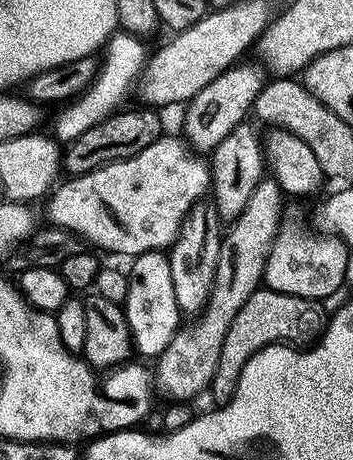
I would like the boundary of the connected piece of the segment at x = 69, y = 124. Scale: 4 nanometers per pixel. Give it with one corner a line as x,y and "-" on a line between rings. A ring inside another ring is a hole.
124,30
110,36
108,44
103,49
103,59
100,61
93,83
76,99
68,101
58,111
62,112
58,114
57,121
54,122
53,129
51,129
52,135
58,141
68,142
79,138
79,134
83,134
83,130
91,130
91,126
103,122
126,103
124,100
128,98
132,88
134,91
135,85
140,81
146,67
147,52
145,54
145,44
141,40
144,39
140,35

